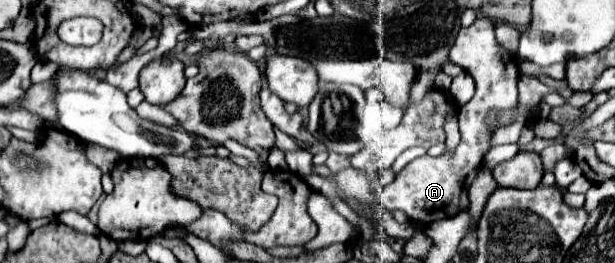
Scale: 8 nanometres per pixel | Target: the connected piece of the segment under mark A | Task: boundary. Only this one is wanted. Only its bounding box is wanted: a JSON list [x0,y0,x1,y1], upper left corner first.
[377,18,519,226]

